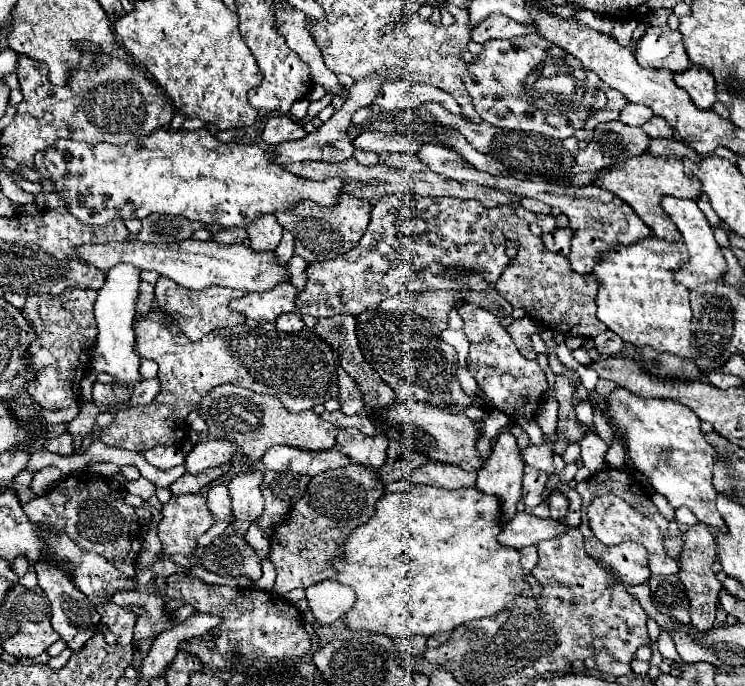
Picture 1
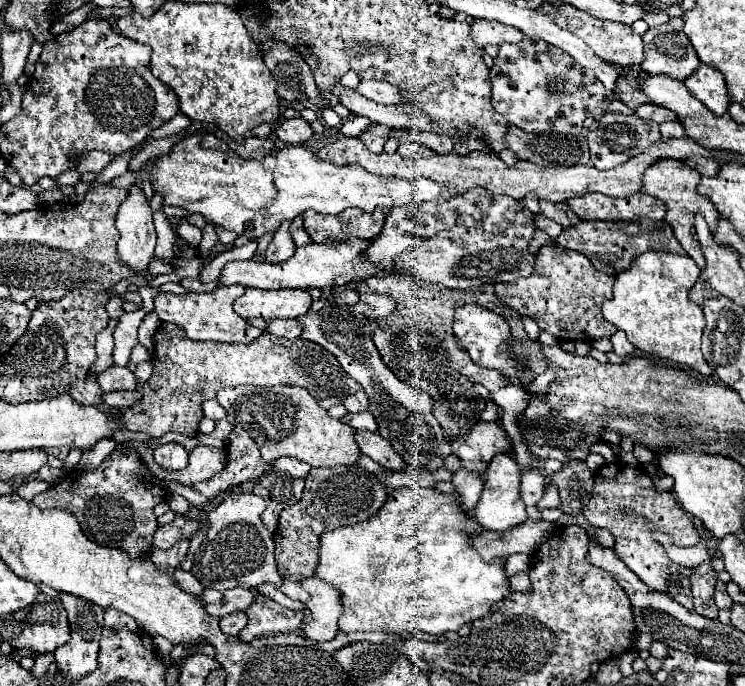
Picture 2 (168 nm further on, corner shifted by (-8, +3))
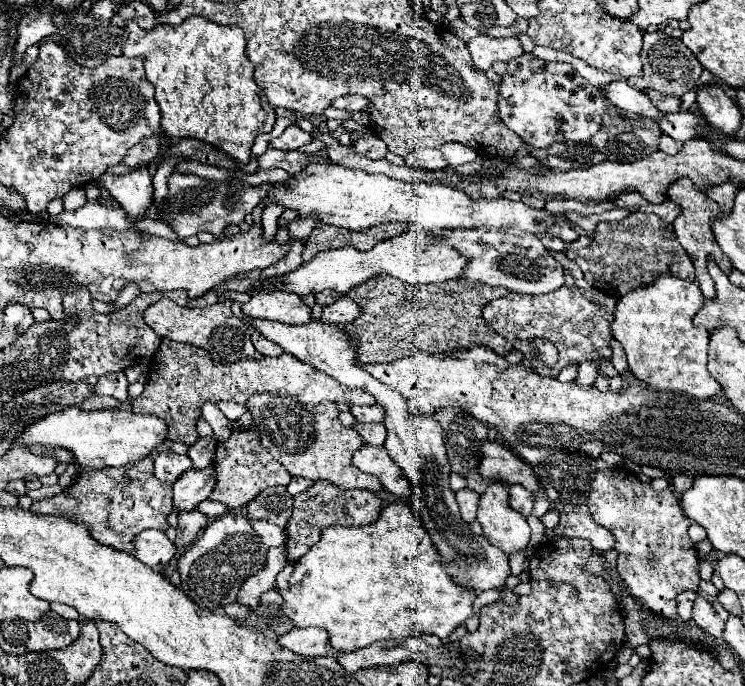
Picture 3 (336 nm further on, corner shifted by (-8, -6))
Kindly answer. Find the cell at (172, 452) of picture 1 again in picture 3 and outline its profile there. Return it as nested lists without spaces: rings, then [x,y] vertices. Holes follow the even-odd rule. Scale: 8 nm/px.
[[[164,451],[154,457],[154,473],[162,481],[174,483],[188,469],[192,469],[192,461],[186,455],[176,455],[172,451]]]

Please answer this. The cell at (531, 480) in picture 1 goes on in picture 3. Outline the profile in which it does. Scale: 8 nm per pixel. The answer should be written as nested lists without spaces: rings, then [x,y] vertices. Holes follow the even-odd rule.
[[[510,485],[510,507],[514,511],[518,511],[524,517],[528,517],[530,511],[532,511],[532,505],[534,505],[534,499],[532,499],[532,495],[528,495],[524,491],[524,487]]]

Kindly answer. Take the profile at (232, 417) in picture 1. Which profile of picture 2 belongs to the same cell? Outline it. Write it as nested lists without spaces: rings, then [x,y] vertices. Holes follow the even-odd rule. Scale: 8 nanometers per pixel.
[[[236,386],[222,388],[216,398],[226,410],[226,420],[250,432],[264,462],[274,462],[280,456],[292,456],[314,468],[334,468],[340,464],[354,464],[360,456],[360,450],[354,442],[354,430],[340,420],[330,418],[326,410],[318,406],[316,398],[312,398],[304,388]]]

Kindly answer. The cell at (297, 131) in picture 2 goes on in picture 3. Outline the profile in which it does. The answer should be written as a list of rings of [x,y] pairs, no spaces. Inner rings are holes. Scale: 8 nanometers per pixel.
[[[290,125],[290,127],[286,127],[286,131],[280,137],[276,137],[276,139],[270,141],[270,147],[272,149],[292,151],[292,149],[298,149],[298,147],[310,143],[310,141],[312,141],[310,133],[304,133],[298,125]]]

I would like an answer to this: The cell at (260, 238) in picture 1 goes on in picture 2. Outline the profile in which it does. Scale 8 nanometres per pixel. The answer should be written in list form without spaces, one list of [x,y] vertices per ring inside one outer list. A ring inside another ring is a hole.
[[[282,222],[280,224],[280,230],[274,232],[274,238],[266,250],[266,260],[268,262],[284,262],[288,260],[292,254],[294,254],[294,242],[290,238],[290,232],[288,232],[288,226],[290,222]]]

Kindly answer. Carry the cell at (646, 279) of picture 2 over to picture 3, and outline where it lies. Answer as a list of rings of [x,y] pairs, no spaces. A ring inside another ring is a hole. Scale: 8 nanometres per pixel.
[[[660,277],[656,283],[618,299],[610,331],[622,345],[628,369],[636,379],[660,391],[678,391],[698,399],[720,393],[720,385],[706,371],[710,333],[692,323],[702,305],[704,295],[698,285],[678,277]]]

